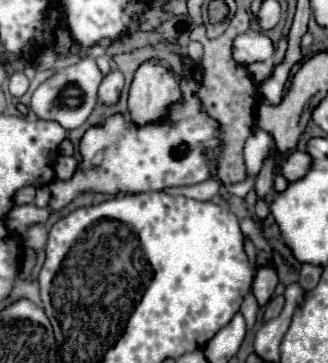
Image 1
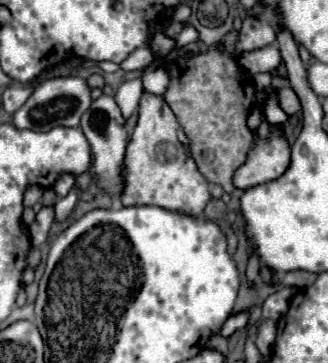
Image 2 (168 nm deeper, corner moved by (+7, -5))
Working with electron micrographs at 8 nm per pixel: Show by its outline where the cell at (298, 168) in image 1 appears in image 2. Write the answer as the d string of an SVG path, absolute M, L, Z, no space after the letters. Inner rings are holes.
M274 131L268 137L260 137L240 171L236 171L236 187L248 189L278 179L290 167L290 147L282 131Z

